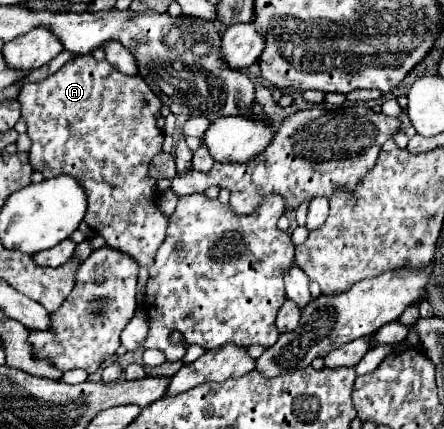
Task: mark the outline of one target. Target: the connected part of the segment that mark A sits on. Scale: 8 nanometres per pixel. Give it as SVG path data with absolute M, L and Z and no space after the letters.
M88 53L74 57L44 81L24 85L20 89L18 103L32 139L32 149L28 153L32 169L42 173L44 179L52 179L56 175L74 177L86 193L88 209L84 221L88 227L96 235L104 237L106 247L132 257L138 267L150 269L170 223L168 217L158 209L158 185L148 177L148 163L162 151L162 131L156 127L156 113L162 105L160 99L152 93L142 77L126 77L118 73L106 59L96 61Z

